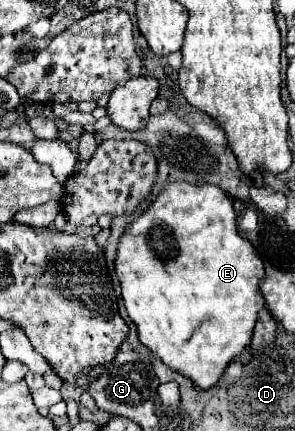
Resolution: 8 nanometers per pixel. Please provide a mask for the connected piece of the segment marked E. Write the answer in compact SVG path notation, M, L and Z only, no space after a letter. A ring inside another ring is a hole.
M167 184L157 200L121 236L115 272L121 282L127 314L137 324L141 344L159 356L167 368L191 378L201 390L215 386L229 362L251 344L257 314L265 308L259 288L259 282L265 278L263 262L253 244L239 234L233 200L213 184Z

